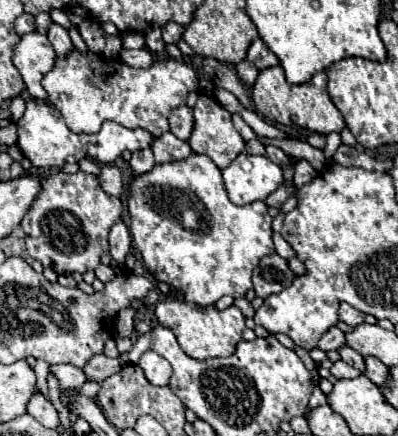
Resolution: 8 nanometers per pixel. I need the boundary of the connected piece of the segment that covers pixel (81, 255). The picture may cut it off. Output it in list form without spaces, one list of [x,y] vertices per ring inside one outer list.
[[[58,172],[44,180],[42,192],[22,220],[28,254],[52,268],[56,274],[88,272],[100,264],[100,256],[108,252],[108,232],[114,222],[122,220],[122,202],[106,194],[94,174]]]

